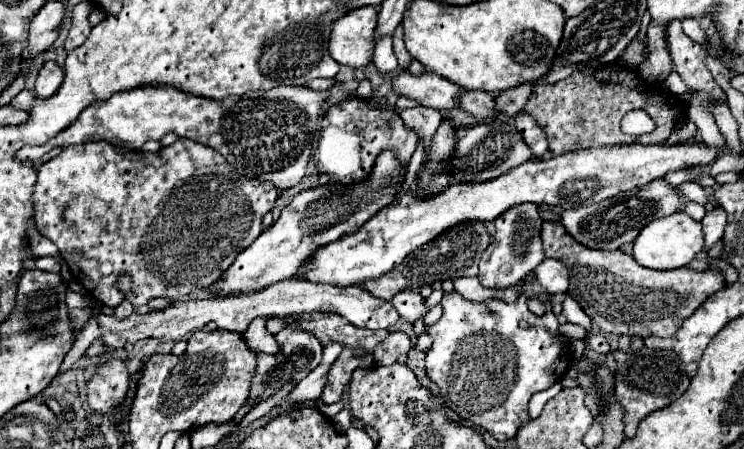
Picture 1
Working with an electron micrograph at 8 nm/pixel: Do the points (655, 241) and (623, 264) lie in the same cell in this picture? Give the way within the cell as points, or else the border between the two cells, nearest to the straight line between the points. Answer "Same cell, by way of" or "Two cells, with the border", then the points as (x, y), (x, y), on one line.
Two cells, with the border (633, 256), (634, 260), (644, 266), (644, 268), (670, 271), (688, 267)

